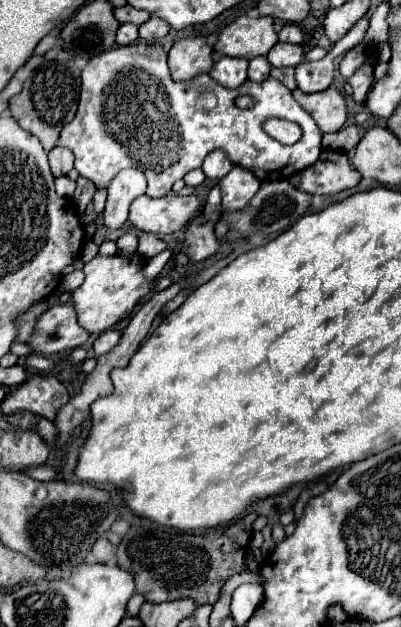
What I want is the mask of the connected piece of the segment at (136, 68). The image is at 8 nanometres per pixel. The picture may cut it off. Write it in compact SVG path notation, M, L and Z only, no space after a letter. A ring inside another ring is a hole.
M133 43L127 47L115 47L101 55L95 55L87 67L81 71L81 99L75 119L61 131L59 143L75 153L75 169L81 177L91 179L99 189L107 189L109 181L127 167L137 167L147 175L147 195L161 197L171 191L171 185L195 167L201 167L207 153L213 149L223 149L233 159L235 165L241 165L249 171L271 171L275 175L257 175L261 181L273 179L289 179L293 173L313 165L321 153L321 137L323 133L317 129L315 121L297 105L291 91L277 79L269 77L261 83L247 81L237 89L225 89L217 85L209 75L199 75L193 81L173 83L169 77L167 67L167 53L161 45L147 45L147 43ZM239 95L253 95L257 105L253 109L239 109L235 107L235 97ZM213 97L213 103L207 99ZM267 117L291 119L301 125L303 137L295 145L281 145L279 141L271 139L263 129L261 123Z

